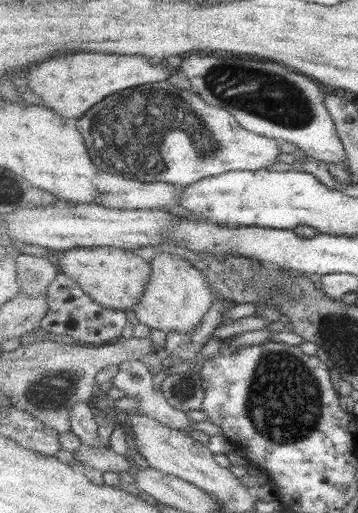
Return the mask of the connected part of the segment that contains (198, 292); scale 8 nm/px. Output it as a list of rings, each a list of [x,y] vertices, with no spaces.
[[[168,249],[166,253],[156,253],[150,263],[150,282],[134,308],[138,322],[166,334],[170,331],[192,332],[203,321],[215,302],[204,274],[192,266],[178,250]]]

